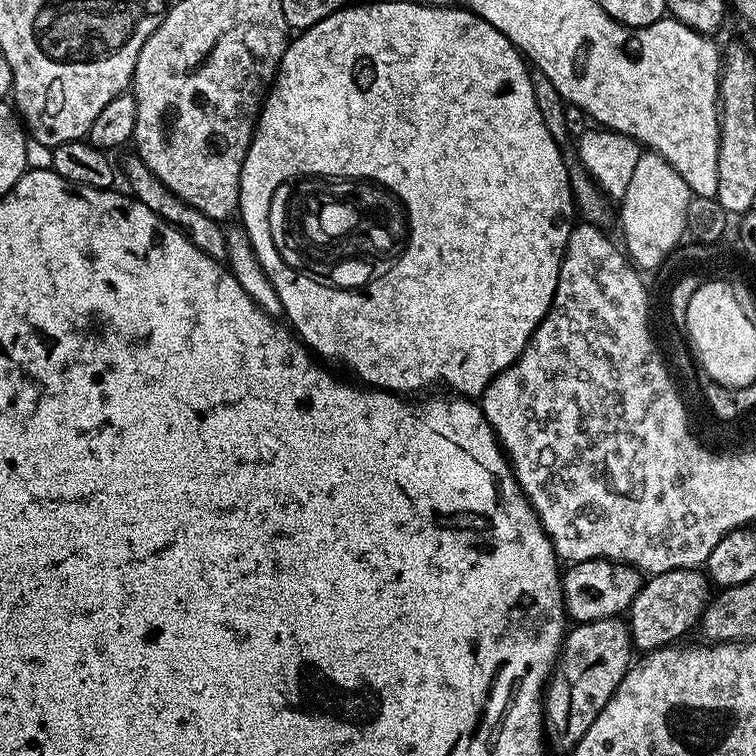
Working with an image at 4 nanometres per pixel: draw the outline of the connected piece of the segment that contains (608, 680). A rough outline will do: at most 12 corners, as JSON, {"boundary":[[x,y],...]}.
{"boundary":[[611,616],[564,638],[544,699],[564,754],[590,730],[634,660]]}

